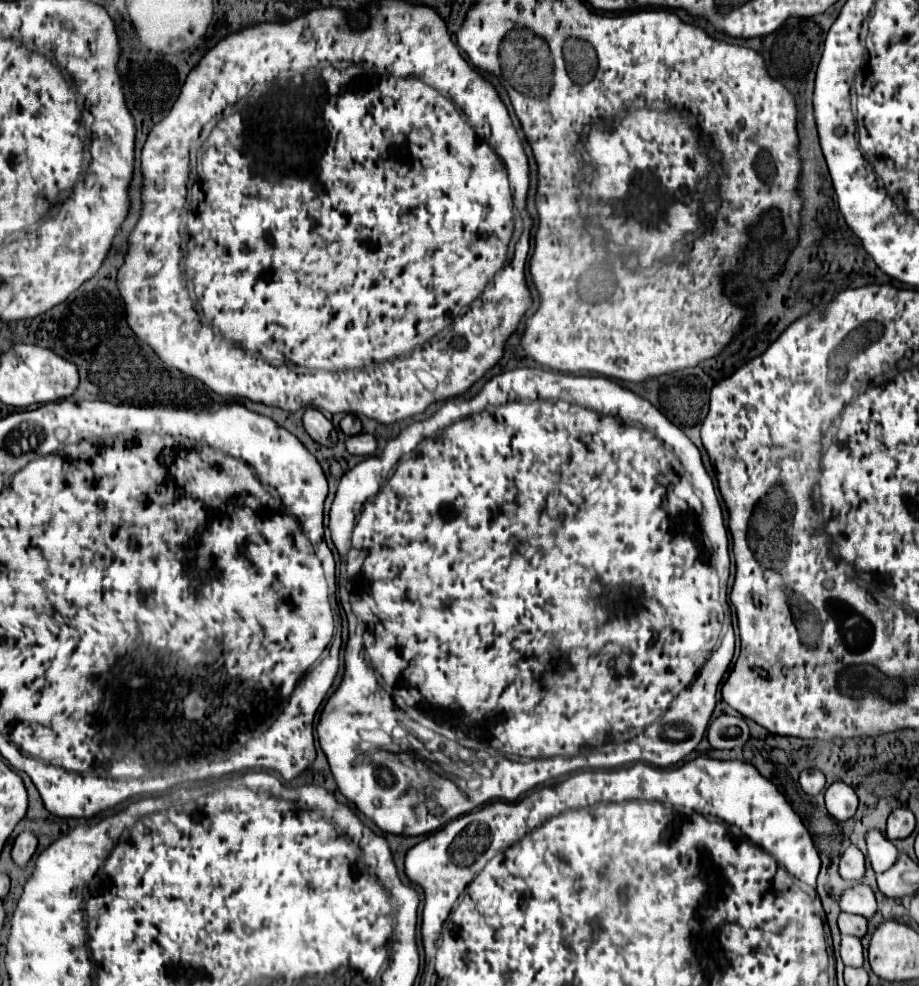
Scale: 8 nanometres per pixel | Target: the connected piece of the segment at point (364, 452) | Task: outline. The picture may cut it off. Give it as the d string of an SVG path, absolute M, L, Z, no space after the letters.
M361 434L361 436L351 436L345 442L347 452L359 454L359 456L371 456L377 452L377 438L371 434Z

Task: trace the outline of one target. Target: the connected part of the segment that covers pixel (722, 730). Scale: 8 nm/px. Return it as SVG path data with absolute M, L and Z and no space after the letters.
M721 714L709 724L707 738L709 738L709 744L719 750L743 746L749 740L749 726L741 716Z

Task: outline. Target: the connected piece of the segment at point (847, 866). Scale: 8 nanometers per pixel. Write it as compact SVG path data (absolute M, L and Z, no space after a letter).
M849 846L845 850L845 854L841 856L839 874L841 874L841 878L845 878L849 882L863 880L863 876L865 876L865 856L861 854L861 850L857 846Z

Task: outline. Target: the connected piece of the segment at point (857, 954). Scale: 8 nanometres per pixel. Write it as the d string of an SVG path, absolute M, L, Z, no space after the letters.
M843 936L843 940L841 940L841 958L843 958L845 966L853 966L853 968L863 966L863 948L861 948L859 938Z

